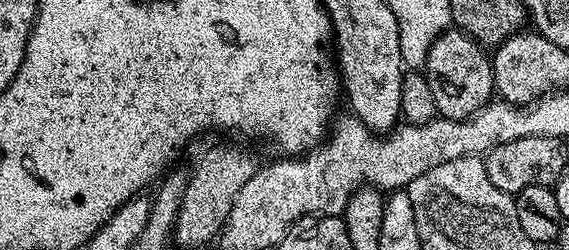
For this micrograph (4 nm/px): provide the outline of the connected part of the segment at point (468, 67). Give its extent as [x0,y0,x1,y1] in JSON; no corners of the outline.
[424,30,494,120]

